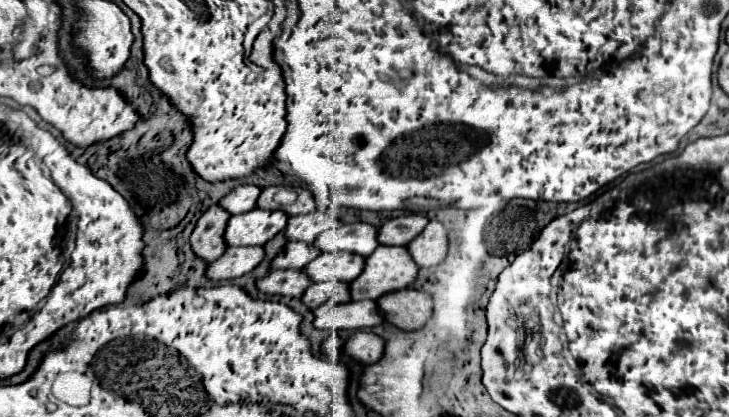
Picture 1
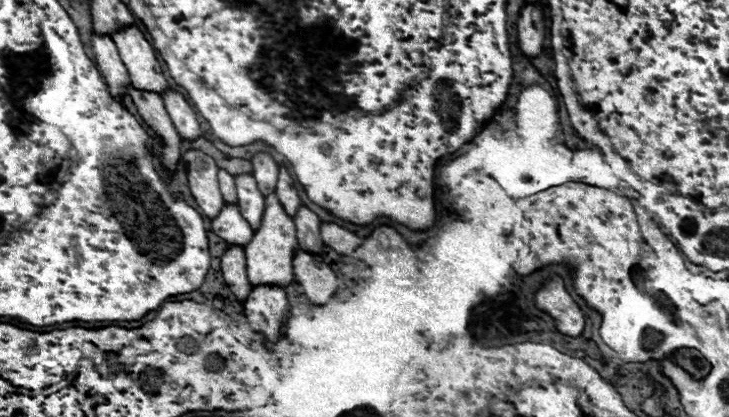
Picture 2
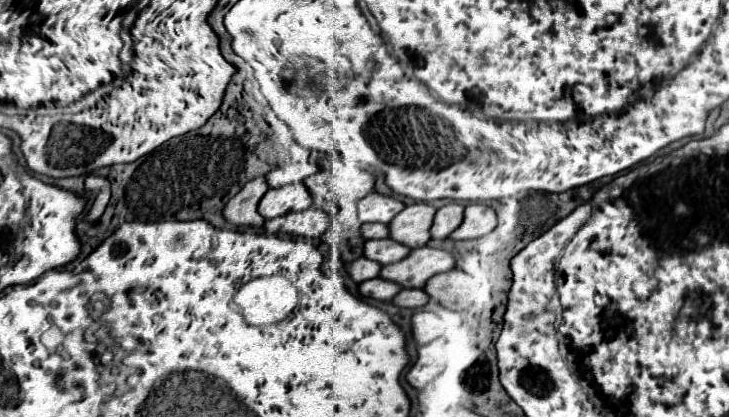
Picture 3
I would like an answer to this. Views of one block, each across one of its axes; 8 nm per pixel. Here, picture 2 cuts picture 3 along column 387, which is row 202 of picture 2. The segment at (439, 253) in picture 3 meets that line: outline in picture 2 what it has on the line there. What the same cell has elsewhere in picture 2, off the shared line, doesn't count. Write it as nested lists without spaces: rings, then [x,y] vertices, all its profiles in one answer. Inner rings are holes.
[[[272,194],[266,198],[264,206],[264,220],[262,226],[254,232],[250,244],[244,248],[248,280],[252,280],[252,286],[278,286],[286,288],[288,284],[294,282],[294,268],[292,268],[292,258],[296,254],[298,242],[296,242],[296,228],[292,218],[284,212],[282,204],[278,198]]]

